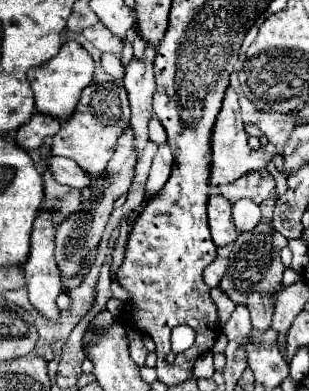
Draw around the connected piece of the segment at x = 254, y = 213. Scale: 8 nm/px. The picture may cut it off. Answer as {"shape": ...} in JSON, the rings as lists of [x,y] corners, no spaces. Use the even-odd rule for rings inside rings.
{"shape":[[[240,199],[238,203],[232,205],[232,219],[234,219],[234,225],[238,231],[250,231],[260,223],[262,213],[254,201]]]}

